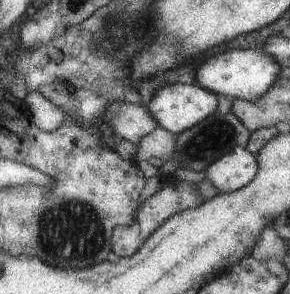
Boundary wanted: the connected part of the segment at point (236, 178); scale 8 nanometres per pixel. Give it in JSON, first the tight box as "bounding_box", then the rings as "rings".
{"bounding_box":[202,146,258,194],"rings":[[[241,146],[213,160],[202,172],[204,179],[219,192],[229,194],[241,189],[254,178],[258,169],[255,156]]]}

